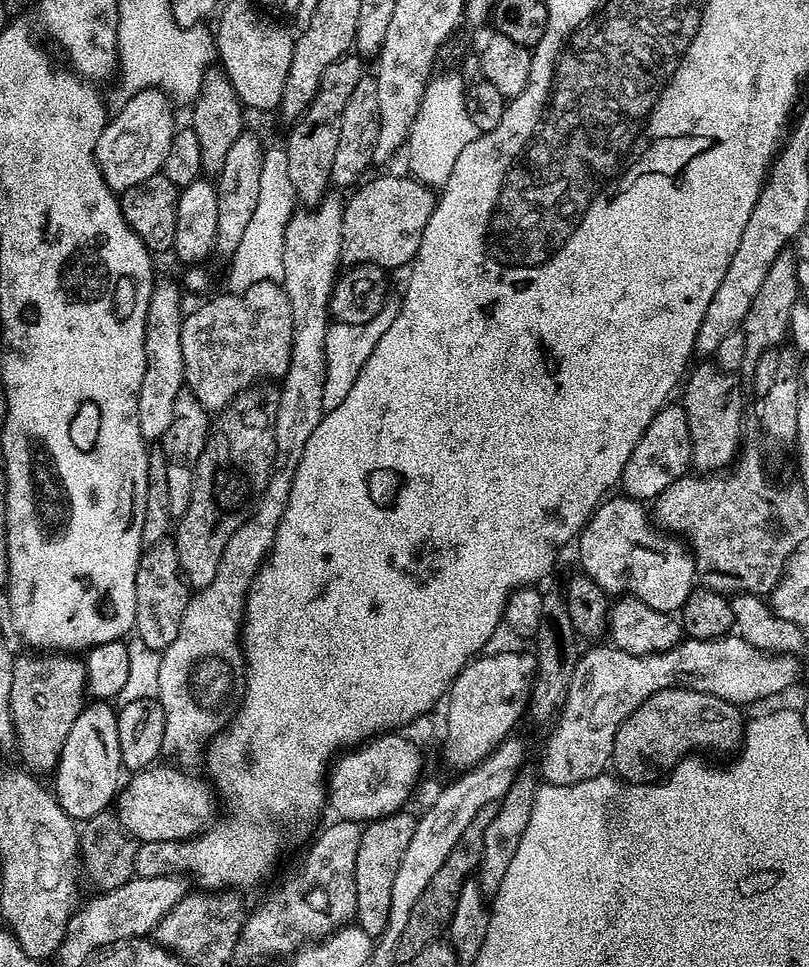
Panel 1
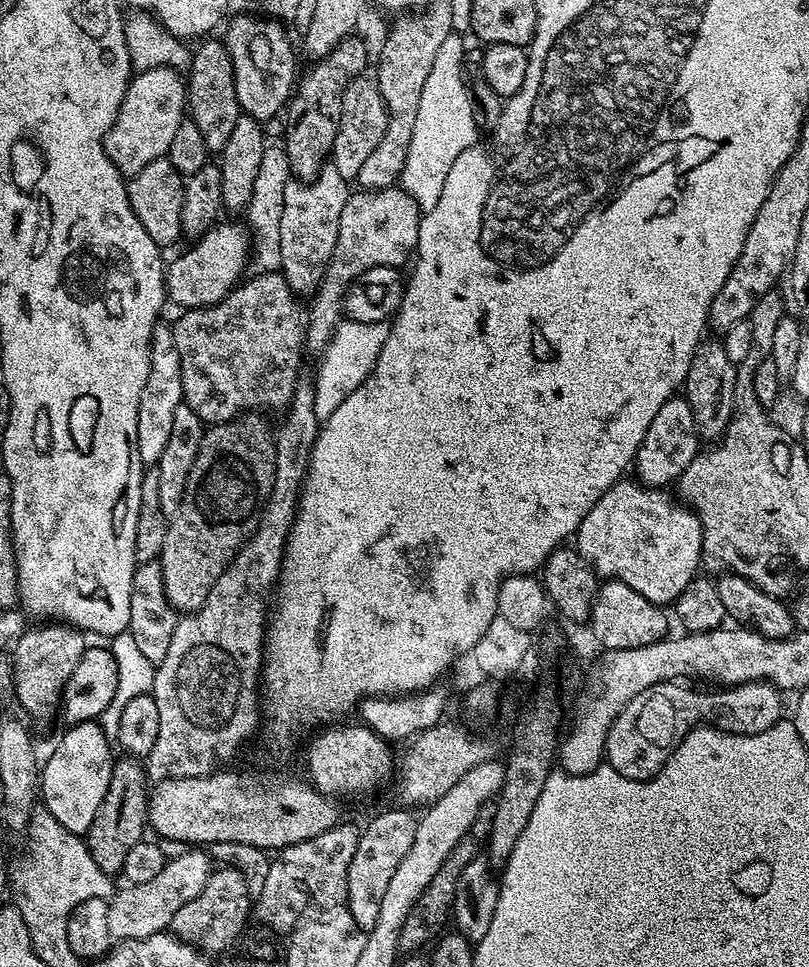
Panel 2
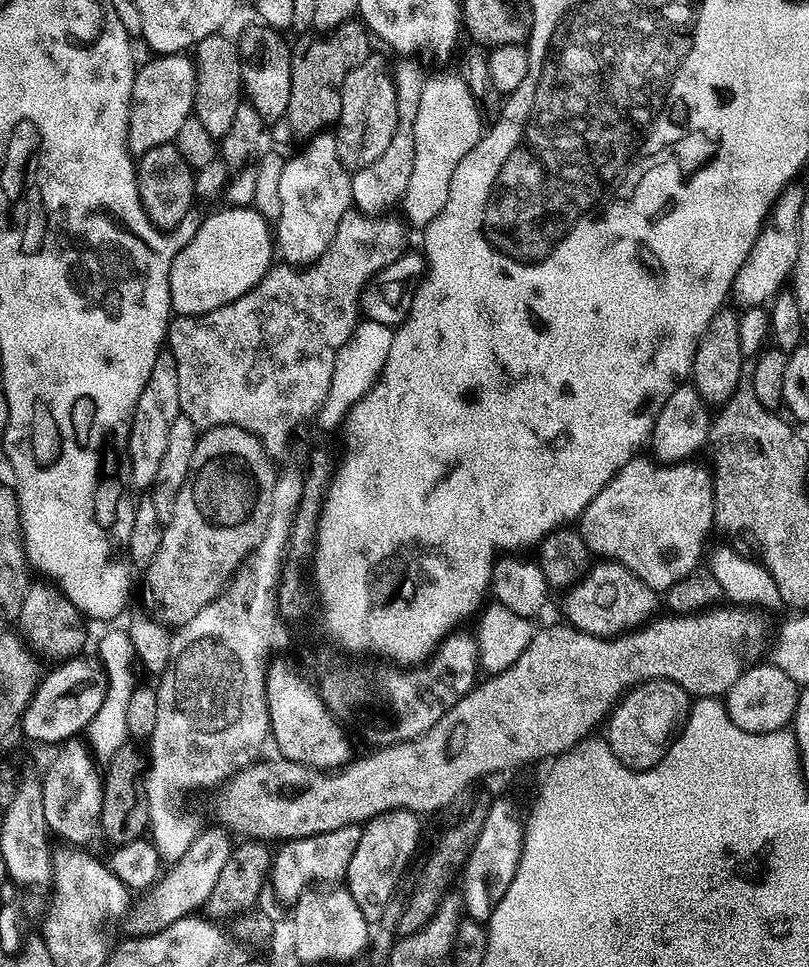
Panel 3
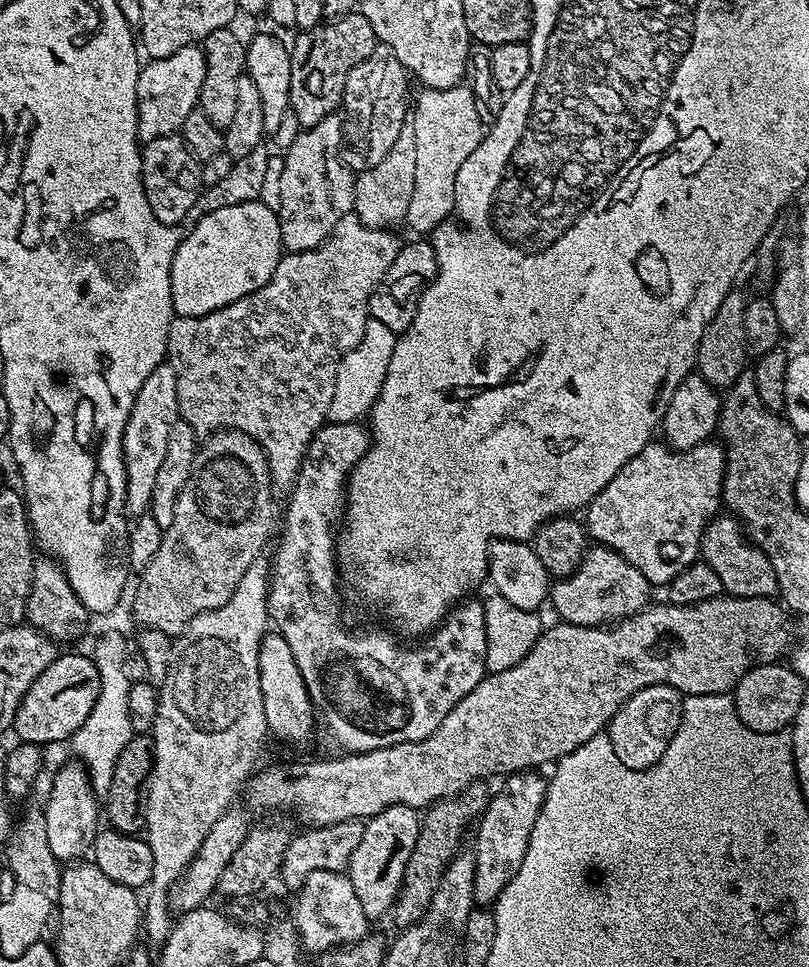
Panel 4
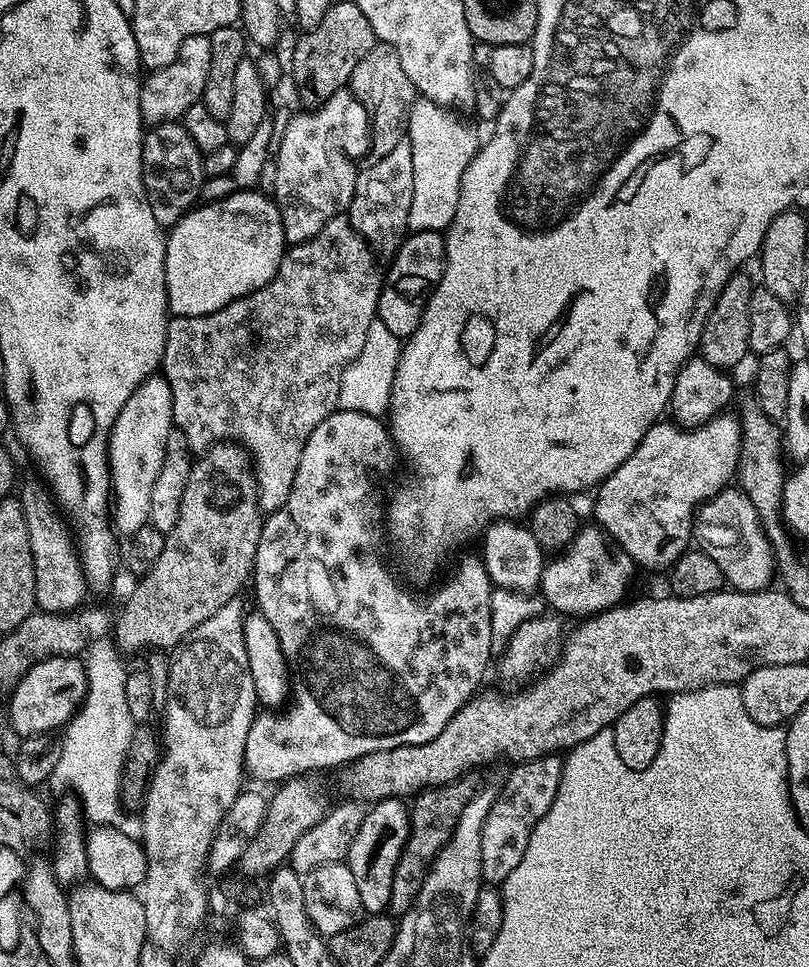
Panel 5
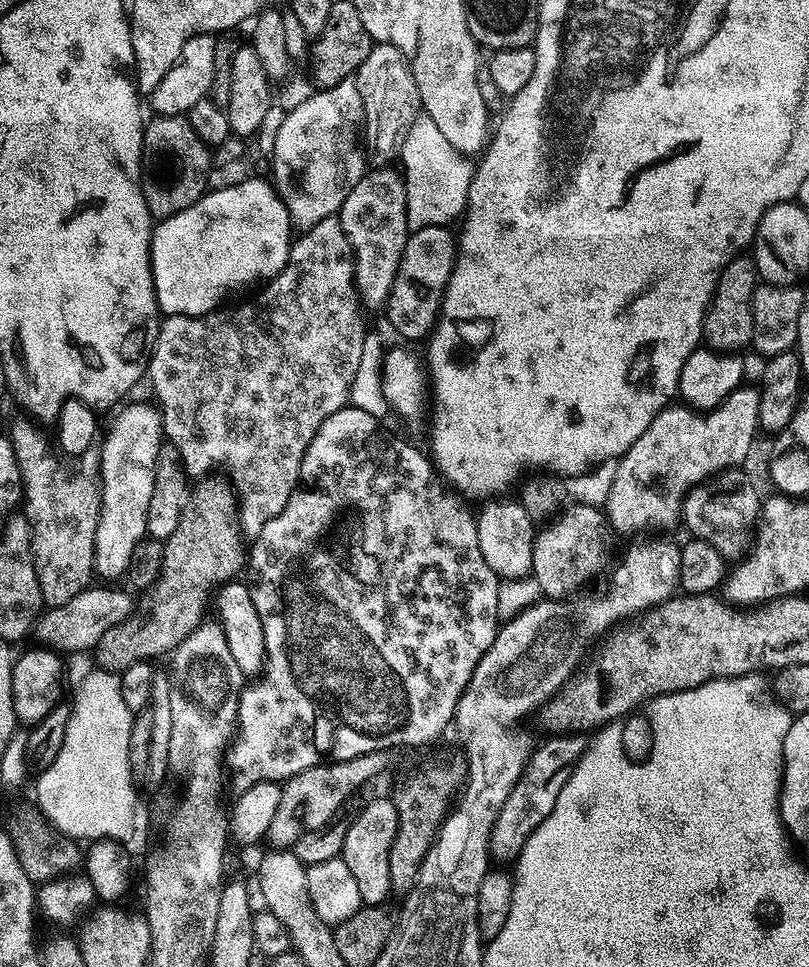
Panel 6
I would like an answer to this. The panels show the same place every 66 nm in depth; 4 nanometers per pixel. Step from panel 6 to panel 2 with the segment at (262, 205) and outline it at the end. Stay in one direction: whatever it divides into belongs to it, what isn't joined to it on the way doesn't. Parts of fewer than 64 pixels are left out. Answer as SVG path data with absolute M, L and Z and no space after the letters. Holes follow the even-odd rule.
M217 223L205 236L199 237L195 241L193 248L188 248L176 261L169 263L166 268L166 296L169 301L177 304L177 309L187 310L189 308L209 308L222 298L226 298L228 293L241 283L246 269L250 264L250 232L243 223L223 224Z

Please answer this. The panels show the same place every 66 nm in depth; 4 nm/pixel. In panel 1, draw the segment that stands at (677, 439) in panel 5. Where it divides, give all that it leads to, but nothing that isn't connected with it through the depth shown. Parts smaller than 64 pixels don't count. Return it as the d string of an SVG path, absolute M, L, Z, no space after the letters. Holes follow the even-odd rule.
M616 495L598 503L580 530L579 571L609 597L640 600L659 612L679 613L698 580L691 551L679 539L659 531L641 501Z

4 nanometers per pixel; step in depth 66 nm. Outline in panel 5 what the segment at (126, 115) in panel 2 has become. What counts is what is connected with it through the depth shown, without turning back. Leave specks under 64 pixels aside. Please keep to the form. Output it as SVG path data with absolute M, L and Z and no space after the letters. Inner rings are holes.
M207 36L186 38L170 66L149 71L140 85L140 112L145 125L165 124L168 120L179 121L190 106L201 103L206 86L206 74L210 74L210 42Z

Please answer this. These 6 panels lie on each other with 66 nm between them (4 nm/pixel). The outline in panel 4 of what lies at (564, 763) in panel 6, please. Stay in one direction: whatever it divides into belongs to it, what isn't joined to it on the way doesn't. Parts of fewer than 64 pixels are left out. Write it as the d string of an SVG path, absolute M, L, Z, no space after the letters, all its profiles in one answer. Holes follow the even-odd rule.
M536 770L513 772L503 781L504 789L489 804L487 802L483 805L480 825L479 820L475 825L473 901L477 905L488 906L496 901L502 890L506 890L506 886L512 881L513 872L518 866L522 866L522 858L526 858L530 834L534 830L534 822L542 810L542 802L548 789L548 780L540 777L540 774Z

